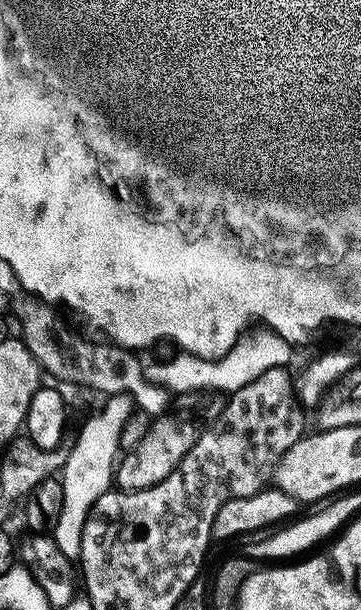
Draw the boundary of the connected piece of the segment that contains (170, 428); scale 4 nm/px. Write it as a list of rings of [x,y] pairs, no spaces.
[[[192,394],[181,395],[179,400],[184,408],[173,407],[163,416],[155,417],[148,425],[146,438],[142,438],[142,442],[138,442],[138,446],[127,449],[123,453],[122,459],[114,469],[115,483],[123,491],[146,490],[150,486],[162,482],[162,478],[166,478],[166,474],[170,474],[170,470],[174,470],[178,466],[178,462],[182,462],[182,458],[186,458],[186,454],[194,446],[194,442],[202,431],[202,424],[192,417],[192,411],[196,408],[196,399],[197,397]]]

